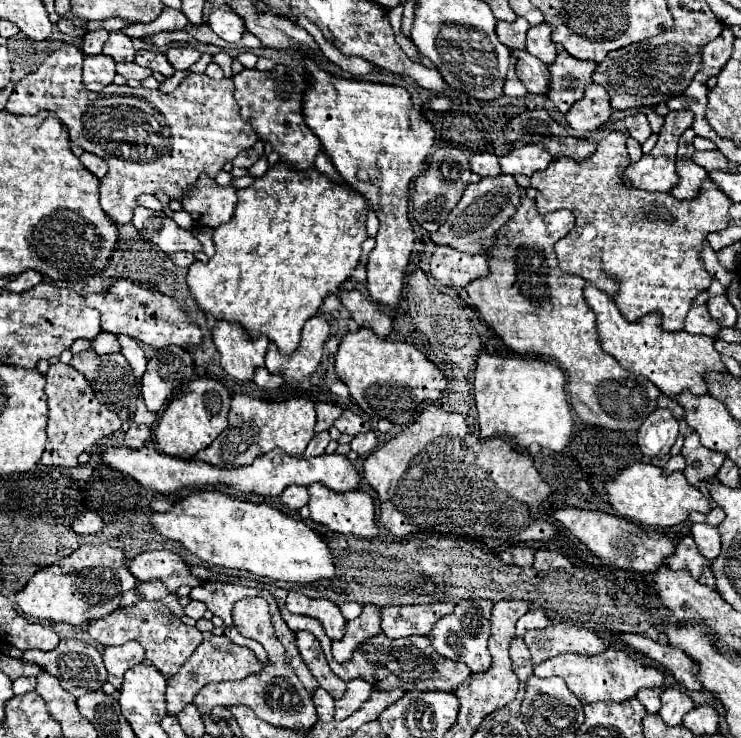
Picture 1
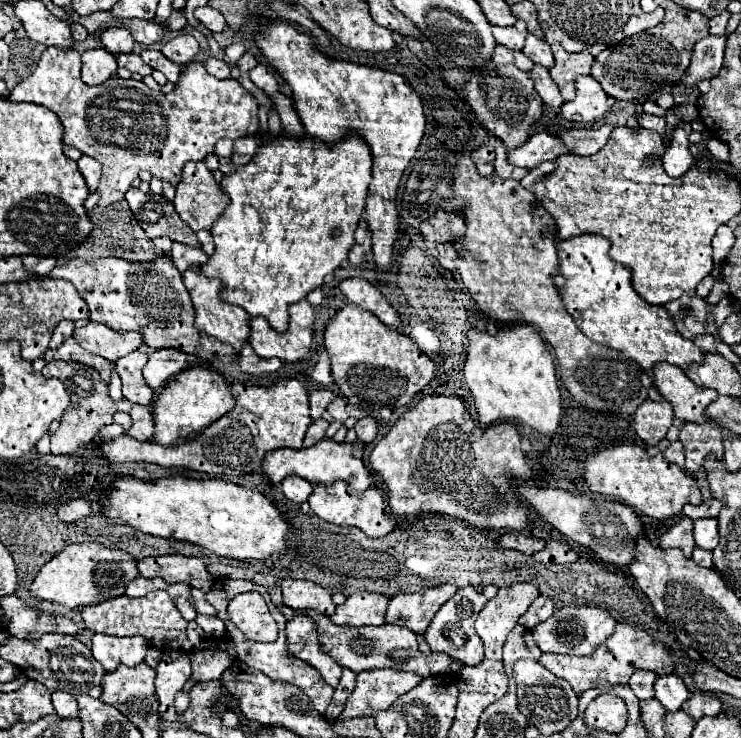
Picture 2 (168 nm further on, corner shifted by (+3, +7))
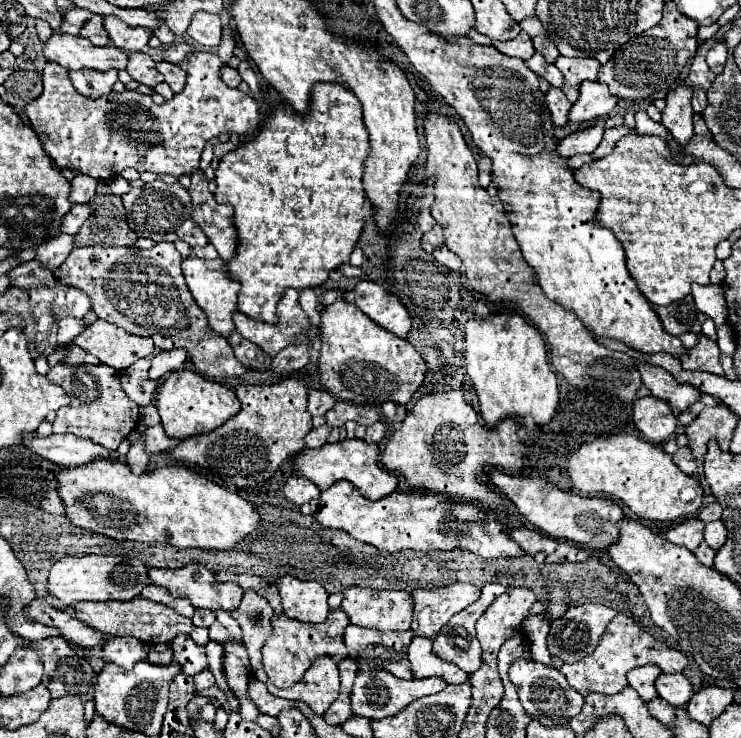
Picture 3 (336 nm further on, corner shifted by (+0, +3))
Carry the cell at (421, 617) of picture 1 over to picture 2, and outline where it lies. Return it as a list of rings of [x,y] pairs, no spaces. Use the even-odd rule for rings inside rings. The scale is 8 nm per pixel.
[[[438,585],[430,587],[424,593],[400,593],[394,595],[386,613],[386,623],[396,623],[412,629],[416,635],[426,633],[428,623],[436,611],[454,597],[458,591],[456,585]]]

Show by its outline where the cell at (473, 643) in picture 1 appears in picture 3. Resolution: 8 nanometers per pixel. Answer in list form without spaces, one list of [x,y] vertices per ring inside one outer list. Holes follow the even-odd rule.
[[[489,583],[481,589],[479,601],[455,613],[433,641],[433,653],[445,661],[459,665],[463,671],[473,673],[481,665],[481,645],[475,635],[475,623],[481,613],[505,591],[499,583]]]

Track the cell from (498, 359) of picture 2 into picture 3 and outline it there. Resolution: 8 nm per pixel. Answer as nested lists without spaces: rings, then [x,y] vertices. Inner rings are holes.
[[[507,309],[489,319],[469,319],[465,323],[465,359],[487,427],[515,415],[531,415],[537,425],[547,425],[553,419],[559,405],[557,377],[547,363],[541,333],[519,313]]]

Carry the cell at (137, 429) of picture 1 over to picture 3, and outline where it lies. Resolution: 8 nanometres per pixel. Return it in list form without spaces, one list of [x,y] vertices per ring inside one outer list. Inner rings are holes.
[[[153,425],[147,427],[143,433],[143,445],[147,453],[159,453],[159,451],[169,451],[171,447],[175,447],[179,443],[179,439],[171,439],[165,435],[161,425]]]

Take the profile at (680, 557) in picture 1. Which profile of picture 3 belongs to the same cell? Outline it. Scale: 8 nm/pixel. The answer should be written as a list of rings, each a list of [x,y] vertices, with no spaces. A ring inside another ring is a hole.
[[[687,519],[679,525],[675,525],[669,533],[667,533],[667,541],[675,543],[675,545],[683,545],[689,551],[695,551],[699,547],[699,543],[703,541],[703,527],[705,523],[699,519]]]

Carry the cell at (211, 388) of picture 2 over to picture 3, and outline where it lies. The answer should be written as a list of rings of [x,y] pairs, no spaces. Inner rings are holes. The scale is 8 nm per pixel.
[[[179,369],[175,373],[169,373],[169,377],[161,383],[155,399],[157,399],[155,407],[161,415],[163,429],[167,437],[175,439],[187,439],[191,435],[213,431],[241,409],[241,403],[231,387],[209,381],[203,375],[189,369]]]

